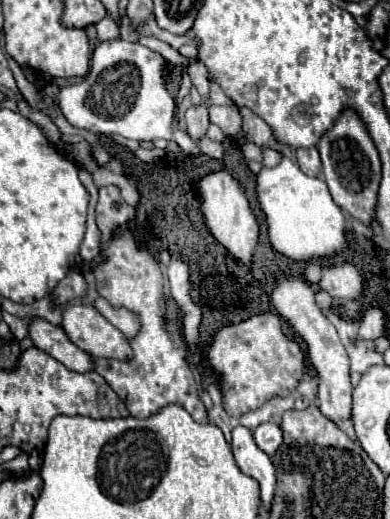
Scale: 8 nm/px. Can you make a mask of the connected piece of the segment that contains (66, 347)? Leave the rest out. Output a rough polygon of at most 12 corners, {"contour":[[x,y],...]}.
{"contour":[[30,318],[36,348],[74,372],[94,368],[90,354],[48,320]]}

